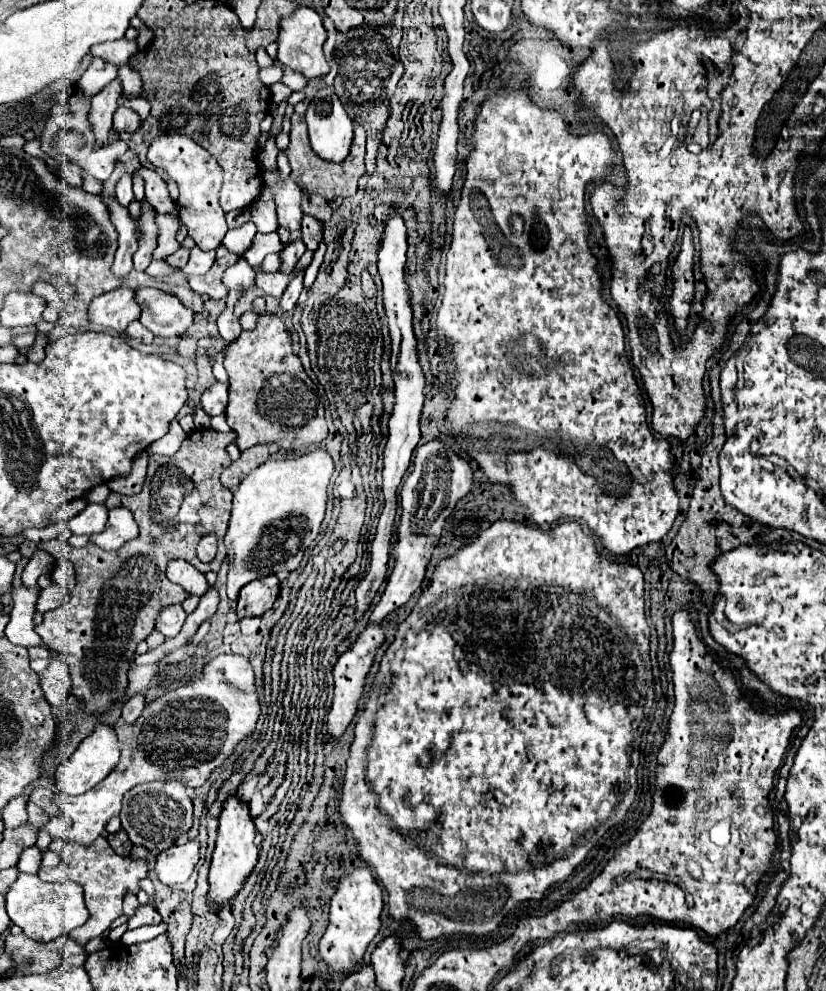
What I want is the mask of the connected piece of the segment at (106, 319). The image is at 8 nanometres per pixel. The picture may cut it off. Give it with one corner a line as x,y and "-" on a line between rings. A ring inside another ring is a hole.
120,286
112,292
96,296
90,302
88,318
94,324
102,324
110,330
122,332
132,320
140,318
140,306
136,302
136,290

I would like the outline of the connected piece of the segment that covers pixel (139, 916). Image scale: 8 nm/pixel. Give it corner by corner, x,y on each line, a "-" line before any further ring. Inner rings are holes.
146,904
146,906
138,906
134,916
128,920
128,930
134,930
134,928
146,926
146,924
160,924
160,922
162,922
162,918
156,912
156,908

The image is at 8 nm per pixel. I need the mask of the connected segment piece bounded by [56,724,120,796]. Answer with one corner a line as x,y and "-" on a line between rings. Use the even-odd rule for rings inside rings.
98,724
94,728
94,732
86,740
82,740
78,750
58,768
58,782
56,782
58,790
72,794
72,796
80,796
80,794
88,792
100,780
104,780
106,774
110,774
114,770
114,766
118,764
118,756
120,756
120,748
118,748
114,730
106,724

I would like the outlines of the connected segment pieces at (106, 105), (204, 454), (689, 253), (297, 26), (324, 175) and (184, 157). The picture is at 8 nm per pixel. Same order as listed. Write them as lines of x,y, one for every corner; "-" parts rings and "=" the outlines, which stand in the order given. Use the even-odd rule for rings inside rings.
114,78
108,86
104,86
92,98
90,122
92,122
92,130
96,134
96,140
102,144
108,144
108,132
112,130
112,116
118,108
118,98
122,96
122,92
124,90
120,84
120,78
=
194,430
192,434
186,436
182,448
174,456
148,456
148,476
142,492
138,496
122,496
122,494
110,494
106,500
106,506
128,506
130,512
134,514
134,520
138,522
140,536
136,540
130,540
122,550
116,552
106,552
98,550
94,544
88,544
84,548
72,548
66,542
60,540
50,540
40,544
38,548
50,552
56,558
56,572
54,576
66,574
66,590
68,590
68,602
54,608
52,612
44,614
44,622
34,626
36,634
42,638
42,642
48,646
50,656
60,658
68,674
72,678
70,686
70,696
80,698
82,702
82,712
88,716
100,716
116,706
116,702
122,698
128,686
128,670
134,660
136,646
150,636
154,620
160,612
162,606
166,604
176,604
184,602
188,598
188,592
172,584
166,578
166,564
176,558
184,558
192,566
196,566
202,574
206,572
218,572
222,566
222,560
226,558
226,548
224,548
224,534
228,528
228,518
230,518
230,506
232,506
232,492
220,484
220,474
224,468
230,466
230,456
226,452
226,446
236,440
234,432
222,434
216,430
-
200,490
200,506
192,512
180,512
184,498
192,492
-
208,532
214,532
218,536
218,554
214,562
202,564
196,558
196,544
200,542
202,536
=
690,228
684,230
682,238
682,252
678,254
674,266
672,266
672,280
674,280
674,292
670,298
672,314
678,332
682,334
688,324
688,314
694,298
694,276
692,276
692,264
694,264
694,246
=
300,6
294,14
282,20
282,30
278,36
278,60
282,66
288,66
294,72
306,76
306,80
320,78
328,74
330,66
322,54
322,44
326,40
326,28
322,26
322,18
308,6
=
302,100
300,104
296,104
294,114
292,114
292,130
290,130
290,144
284,150
288,156
288,164
292,168
292,180
302,188
302,192
308,194
318,194
322,196
326,202
330,202
334,196
354,196
358,190
358,180
366,174
364,168
364,154
366,154
366,132
362,126
354,126
356,138
354,138
354,146
352,152
348,154
348,158
338,164
338,166
330,166
330,162
322,162
320,158
314,158
314,154
310,152
310,142
306,138
306,124
304,124
304,110
308,108
308,100
=
164,134
156,138
148,148
148,162
162,172
166,172
178,186
180,198
176,202
182,222
188,228
188,234
194,238
200,250
216,250
222,244
222,238
228,232
224,210
218,204
222,188
222,168
214,158
198,146
192,138
178,134

